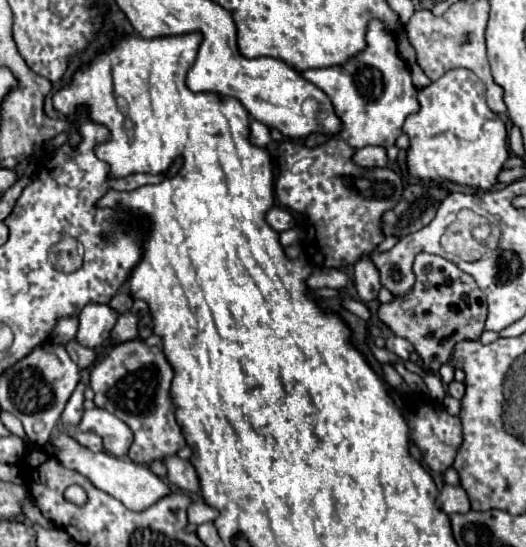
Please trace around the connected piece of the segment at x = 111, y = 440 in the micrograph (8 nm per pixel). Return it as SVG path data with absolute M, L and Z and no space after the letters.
M92 408L86 410L82 416L82 422L78 430L90 430L102 438L104 450L114 456L126 456L134 434L132 430L114 414L110 414L104 408Z

